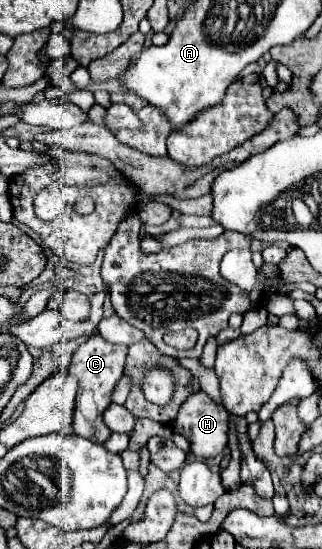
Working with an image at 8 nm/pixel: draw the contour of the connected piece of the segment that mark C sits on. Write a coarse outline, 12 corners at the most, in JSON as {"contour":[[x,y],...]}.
{"contour":[[92,335],[76,349],[74,433],[108,441],[102,413],[126,347]]}

